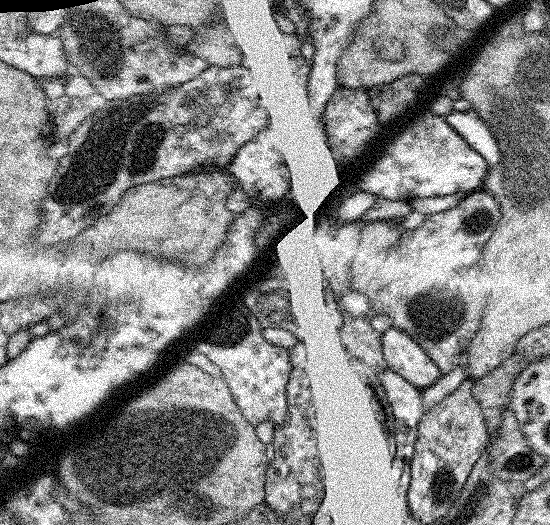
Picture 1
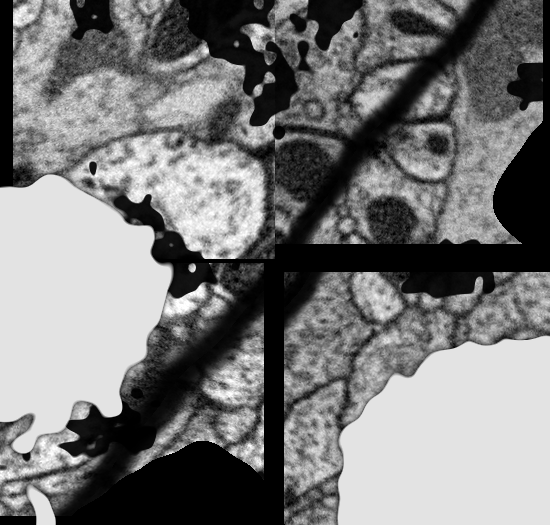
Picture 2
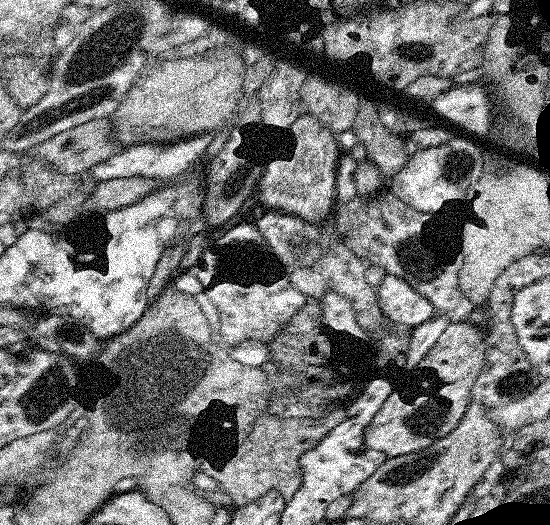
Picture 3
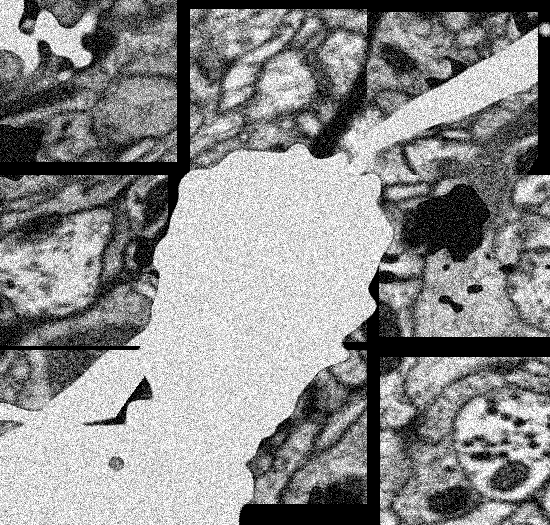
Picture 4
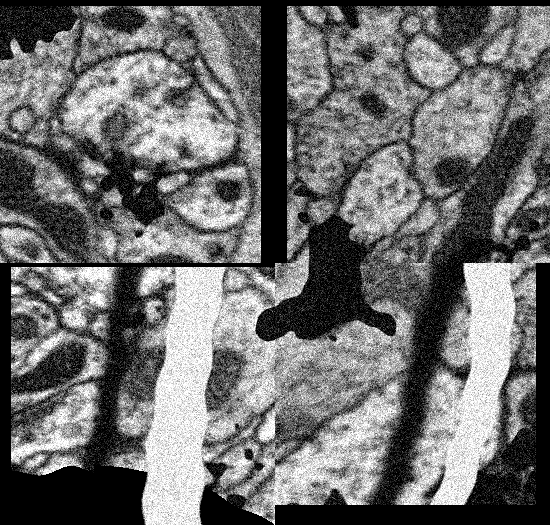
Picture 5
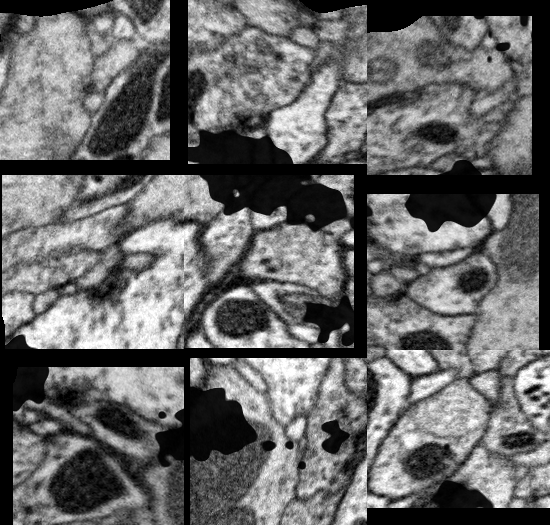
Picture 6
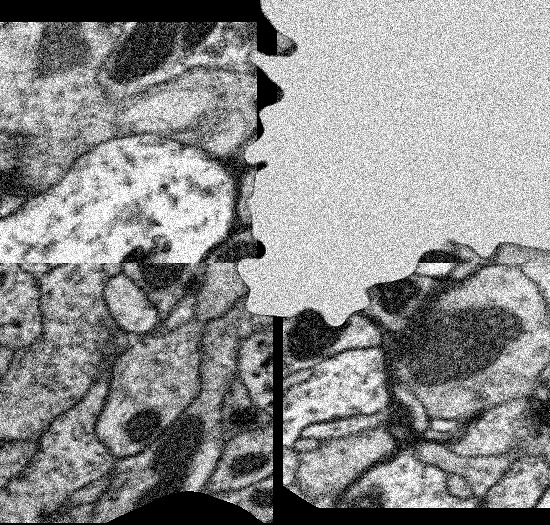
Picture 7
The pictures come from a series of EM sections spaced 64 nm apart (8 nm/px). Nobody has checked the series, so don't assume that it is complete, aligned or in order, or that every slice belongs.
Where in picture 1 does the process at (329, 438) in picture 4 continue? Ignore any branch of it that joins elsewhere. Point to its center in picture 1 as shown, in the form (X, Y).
(447, 384)

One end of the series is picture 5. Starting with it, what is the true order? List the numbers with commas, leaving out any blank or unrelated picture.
5, 2, 7, 1, 6, 3, 4

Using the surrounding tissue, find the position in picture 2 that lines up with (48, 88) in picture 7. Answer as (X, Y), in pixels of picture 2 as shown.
(71, 86)

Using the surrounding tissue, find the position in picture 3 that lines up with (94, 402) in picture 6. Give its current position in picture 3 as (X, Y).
(61, 319)

